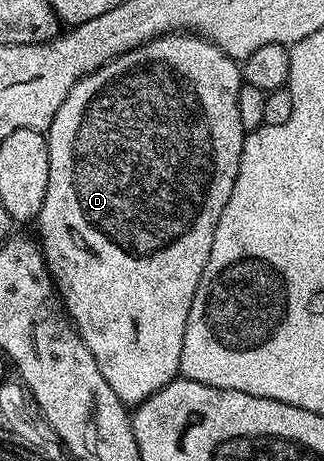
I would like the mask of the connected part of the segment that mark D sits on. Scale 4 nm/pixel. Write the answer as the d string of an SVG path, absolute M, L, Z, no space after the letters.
M160 35L158 39L134 47L77 81L65 101L61 101L61 109L57 109L45 132L49 149L49 189L45 193L45 205L41 205L37 220L37 239L43 248L43 260L47 263L47 271L55 282L55 289L71 322L85 341L89 353L93 353L97 369L101 369L101 377L109 381L109 389L117 393L124 405L144 403L150 395L169 385L180 374L179 362L189 309L193 305L201 273L205 273L209 253L213 249L213 233L217 229L217 221L229 201L229 193L233 193L233 181L237 181L239 158L243 152L245 132L237 110L237 93L245 79L244 76L239 76L239 67L236 60L230 59L218 45L210 43L201 35Z

